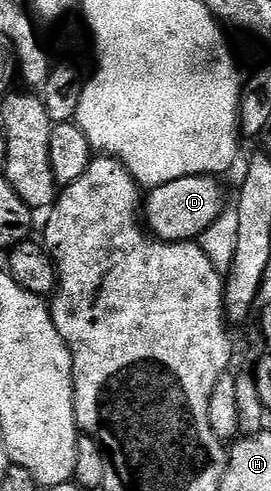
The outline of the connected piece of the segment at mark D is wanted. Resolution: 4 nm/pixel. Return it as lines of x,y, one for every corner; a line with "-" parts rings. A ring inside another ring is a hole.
191,175
178,177
178,181
166,181
166,185
151,188
142,203
142,219
147,230
162,243
190,243
199,240
225,210
224,191
220,188
220,182
219,178
211,175

